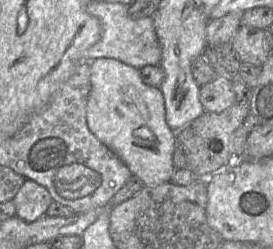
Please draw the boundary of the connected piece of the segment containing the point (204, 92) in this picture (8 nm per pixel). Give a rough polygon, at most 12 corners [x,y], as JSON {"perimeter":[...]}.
{"perimeter":[[216,77],[200,86],[205,112],[236,103],[232,80]]}

